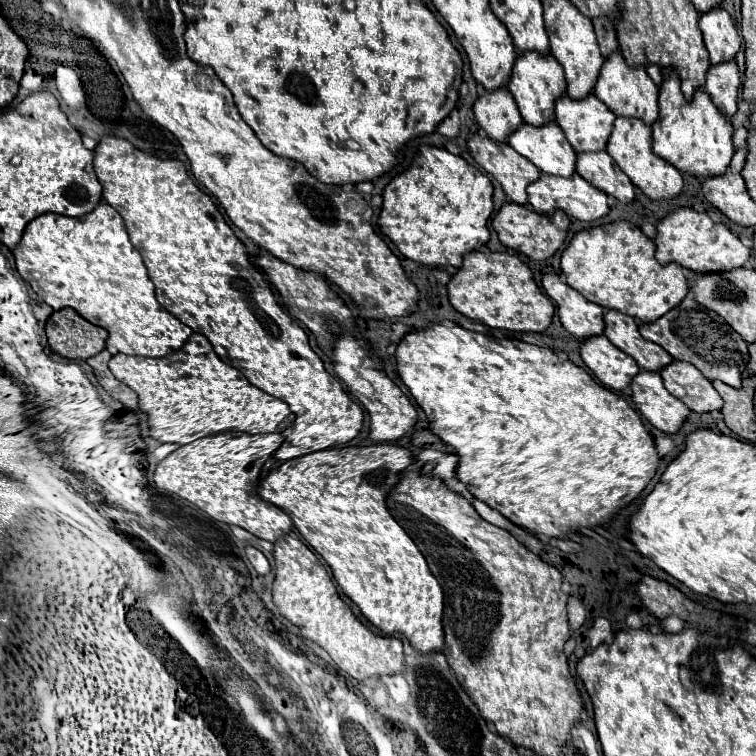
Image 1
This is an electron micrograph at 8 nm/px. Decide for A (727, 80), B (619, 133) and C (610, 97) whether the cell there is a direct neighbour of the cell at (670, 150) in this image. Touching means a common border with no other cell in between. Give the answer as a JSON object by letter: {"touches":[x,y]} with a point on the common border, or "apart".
{"A":{"touches":[714,104]},"B":{"touches":[663,158]},"C":{"touches":[658,107]}}

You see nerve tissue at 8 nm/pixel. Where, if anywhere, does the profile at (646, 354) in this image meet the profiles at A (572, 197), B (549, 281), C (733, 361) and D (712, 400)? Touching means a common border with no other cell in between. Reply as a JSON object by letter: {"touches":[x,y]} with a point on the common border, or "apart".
{"A":"apart","B":{"touches":[603,322]},"C":{"touches":[654,342]},"D":{"touches":[666,366]}}

